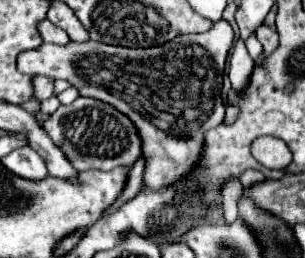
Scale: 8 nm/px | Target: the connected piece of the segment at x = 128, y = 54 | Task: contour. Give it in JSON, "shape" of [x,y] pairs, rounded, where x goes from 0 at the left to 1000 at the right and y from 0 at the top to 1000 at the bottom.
{"shape":[[[728,70],[702,85],[682,124],[597,132],[544,171],[492,186],[400,186],[308,155],[223,163],[216,178],[131,171],[125,186],[72,202],[59,217],[59,271],[92,295],[138,287],[157,302],[223,310],[262,357],[262,372],[295,372],[354,395],[413,450],[426,450],[466,535],[466,605],[479,612],[472,713],[492,736],[531,736],[544,721],[577,713],[584,698],[610,698],[610,682],[662,620],[669,519],[734,465],[741,411],[728,380],[728,302],[734,302],[734,233],[748,225],[761,163],[767,163],[767,116]]]}

